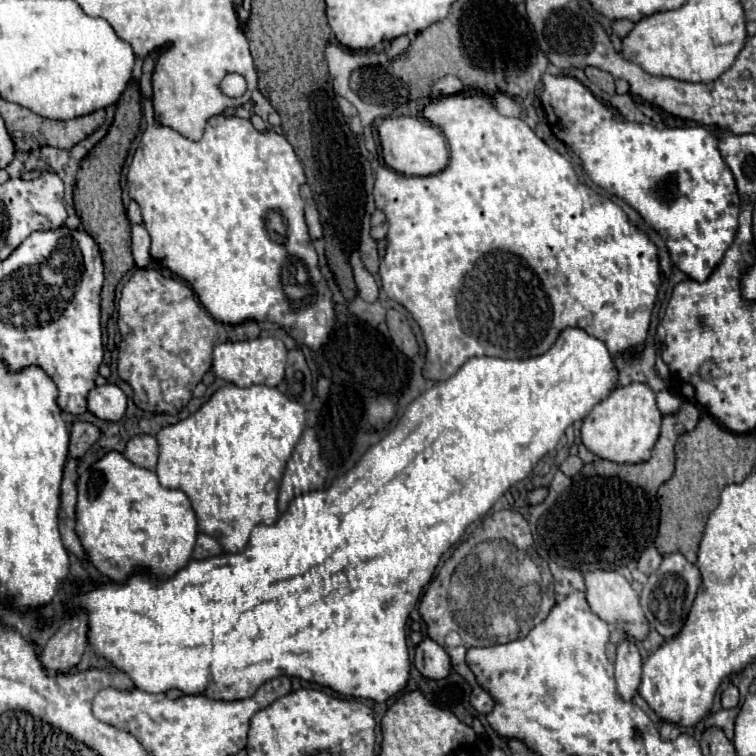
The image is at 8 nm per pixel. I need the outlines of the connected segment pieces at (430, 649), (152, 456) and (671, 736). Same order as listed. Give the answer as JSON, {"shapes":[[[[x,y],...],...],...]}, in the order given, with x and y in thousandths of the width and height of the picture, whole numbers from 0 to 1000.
{"shapes":[[[[561,844],[550,854],[548,878],[550,878],[556,892],[561,892],[571,899],[590,897],[593,889],[595,889],[595,868],[590,865],[590,860],[582,852],[577,852],[569,844]]],[[[185,574],[169,582],[164,603],[193,622],[206,622],[206,608],[209,608],[209,585],[198,574]]],[[[878,955],[873,959],[872,971],[878,979],[893,979],[899,970],[899,963],[893,958]]]]}

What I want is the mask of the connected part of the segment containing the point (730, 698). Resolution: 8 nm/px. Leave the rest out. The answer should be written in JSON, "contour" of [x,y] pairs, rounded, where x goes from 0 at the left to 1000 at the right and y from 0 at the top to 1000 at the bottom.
{"contour":[[[963,907],[958,915],[955,915],[955,934],[958,937],[971,937],[979,926],[979,918],[976,918],[976,910],[974,907]]]}

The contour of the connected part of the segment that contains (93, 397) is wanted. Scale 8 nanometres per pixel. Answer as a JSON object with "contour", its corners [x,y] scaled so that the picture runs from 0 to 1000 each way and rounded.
{"contour":[[[153,508],[127,511],[116,521],[116,542],[124,550],[146,558],[153,558],[164,550],[167,532],[169,532],[167,521]]]}

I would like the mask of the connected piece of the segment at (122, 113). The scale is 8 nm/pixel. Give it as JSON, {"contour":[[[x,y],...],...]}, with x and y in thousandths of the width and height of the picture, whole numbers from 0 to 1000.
{"contour":[[[172,106],[167,119],[161,122],[156,138],[151,161],[143,172],[143,177],[116,201],[116,206],[106,214],[103,230],[101,230],[101,254],[98,254],[98,272],[108,291],[111,304],[127,317],[135,333],[138,344],[138,378],[135,378],[135,431],[140,431],[146,415],[151,413],[151,384],[159,368],[177,354],[175,333],[172,333],[172,294],[167,288],[167,275],[161,270],[161,249],[159,249],[159,228],[161,217],[167,212],[169,196],[183,177],[185,159],[188,159],[188,143],[185,143],[185,116],[180,106]]]}

